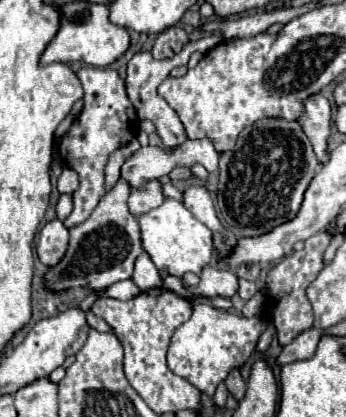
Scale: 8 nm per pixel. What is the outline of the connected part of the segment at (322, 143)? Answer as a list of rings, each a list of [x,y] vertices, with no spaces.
[[[316,93],[304,101],[304,115],[298,119],[304,133],[312,141],[318,161],[328,161],[328,137],[330,137],[330,101]]]

